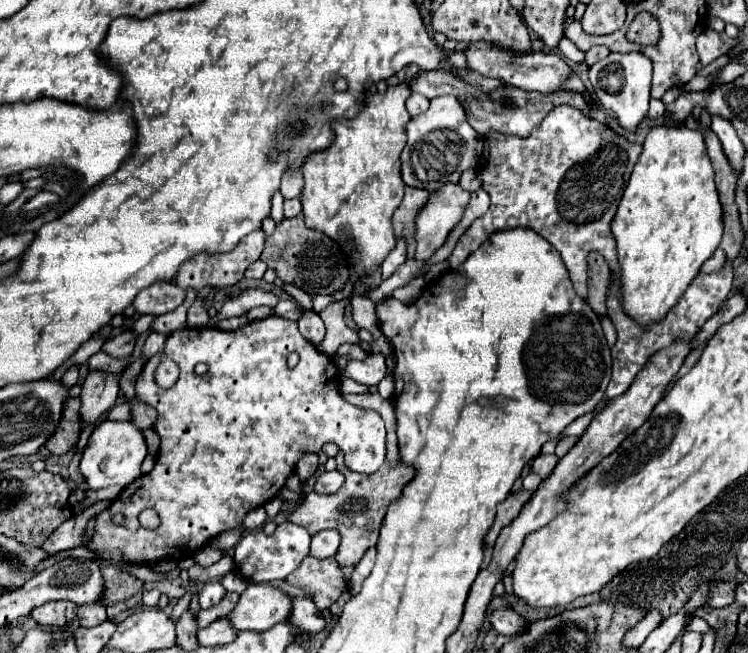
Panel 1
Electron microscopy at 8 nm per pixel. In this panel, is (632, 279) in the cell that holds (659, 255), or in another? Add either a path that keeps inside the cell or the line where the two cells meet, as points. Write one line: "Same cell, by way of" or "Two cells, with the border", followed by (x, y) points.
Same cell, by way of (642, 264)

